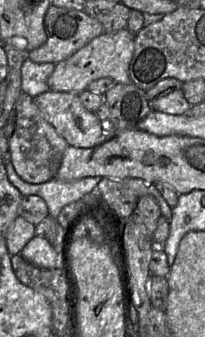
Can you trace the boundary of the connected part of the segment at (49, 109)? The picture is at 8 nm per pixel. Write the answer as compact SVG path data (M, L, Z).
M49 90L36 96L34 102L68 145L92 148L107 140L104 123L83 106L79 94Z

